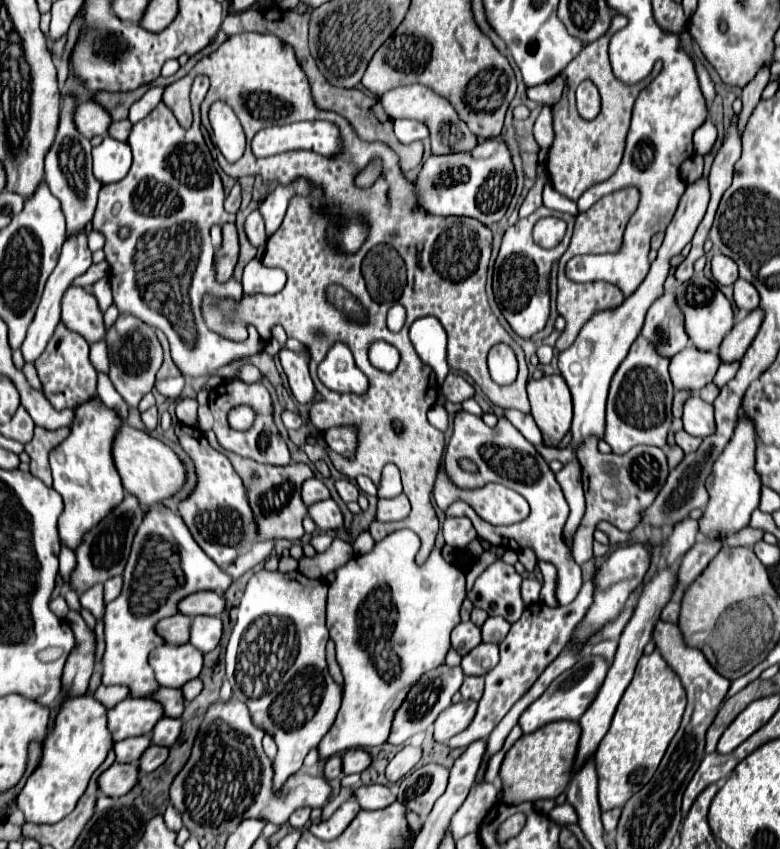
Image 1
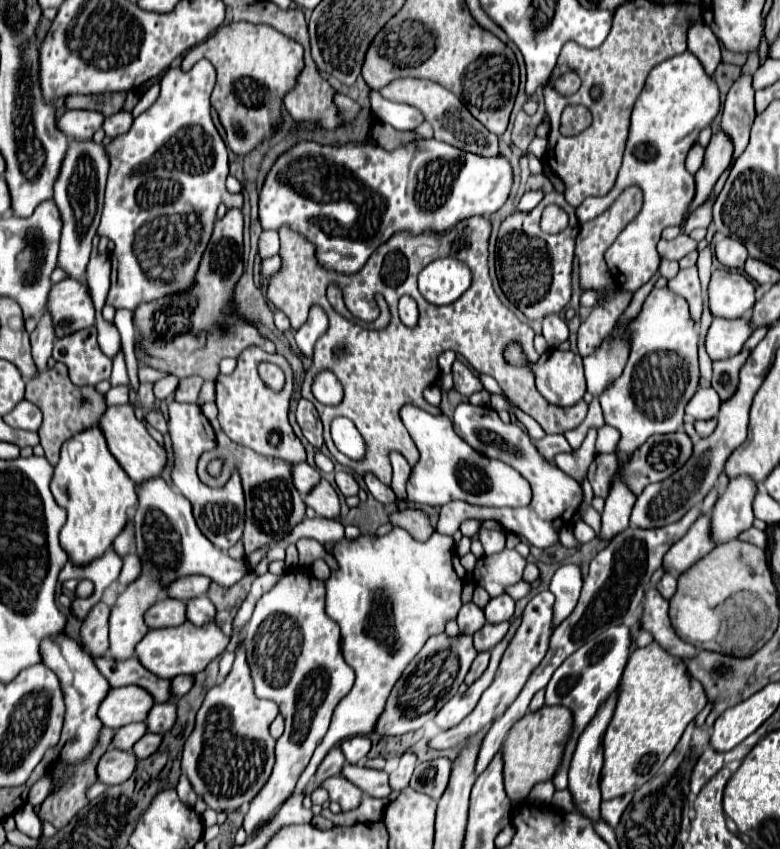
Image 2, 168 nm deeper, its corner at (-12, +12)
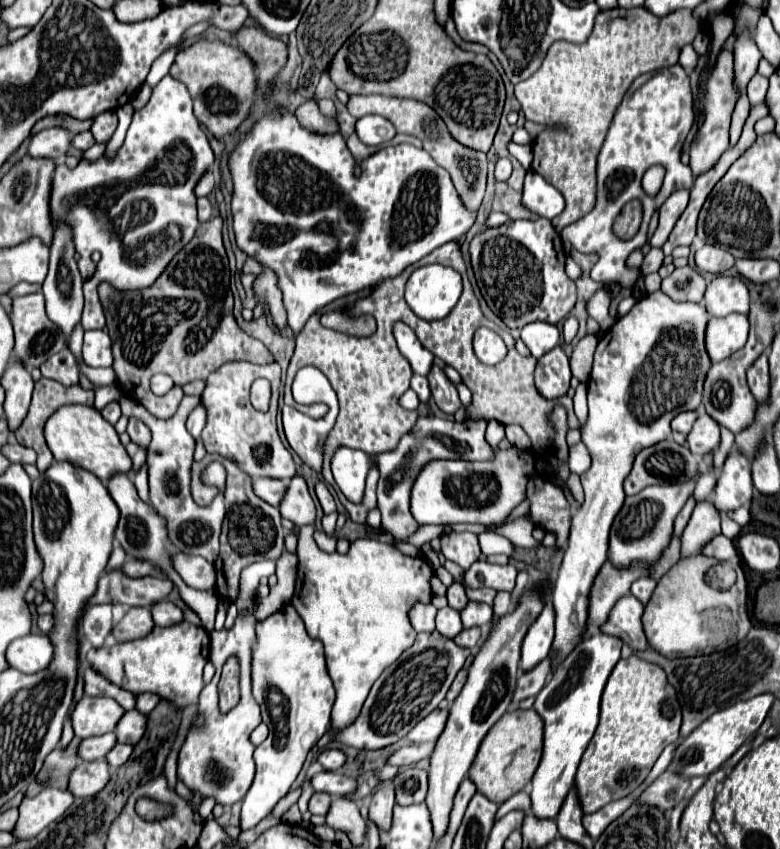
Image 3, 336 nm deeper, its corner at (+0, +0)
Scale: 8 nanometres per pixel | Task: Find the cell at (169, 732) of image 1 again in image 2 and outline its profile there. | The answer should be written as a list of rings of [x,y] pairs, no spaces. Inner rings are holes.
[[[168,701],[168,703],[156,703],[146,719],[148,729],[152,733],[166,733],[170,731],[170,727],[174,727],[176,723],[176,703]]]

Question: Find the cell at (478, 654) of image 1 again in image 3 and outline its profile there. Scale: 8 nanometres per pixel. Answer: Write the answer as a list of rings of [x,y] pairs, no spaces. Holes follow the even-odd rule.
[[[470,627],[470,629],[462,629],[456,637],[454,637],[454,643],[460,645],[460,647],[468,647],[472,649],[478,641],[480,641],[480,627]]]

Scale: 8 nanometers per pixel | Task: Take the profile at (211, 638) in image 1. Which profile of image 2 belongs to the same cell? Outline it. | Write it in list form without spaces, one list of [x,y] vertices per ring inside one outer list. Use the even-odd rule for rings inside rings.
[[[198,597],[198,599],[190,599],[188,603],[188,621],[202,627],[206,623],[216,621],[216,607],[208,597]]]

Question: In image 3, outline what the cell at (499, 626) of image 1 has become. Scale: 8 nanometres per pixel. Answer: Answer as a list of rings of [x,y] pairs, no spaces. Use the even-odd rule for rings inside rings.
[[[468,601],[468,605],[460,611],[460,617],[464,627],[484,627],[492,621],[492,611],[490,611],[490,605],[486,603]]]

